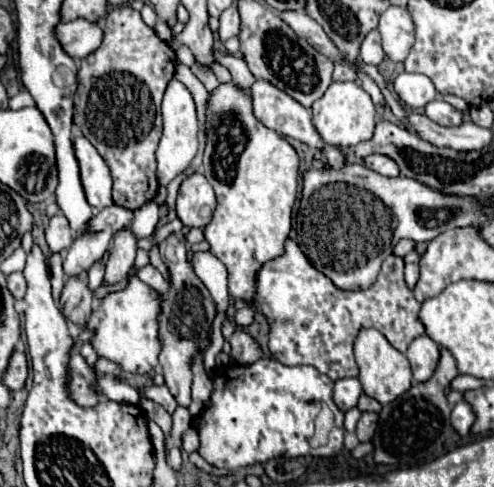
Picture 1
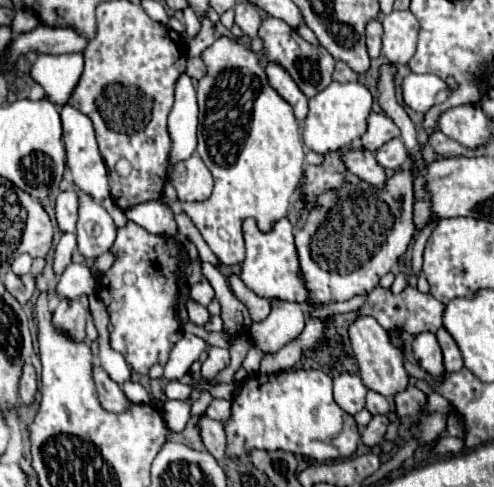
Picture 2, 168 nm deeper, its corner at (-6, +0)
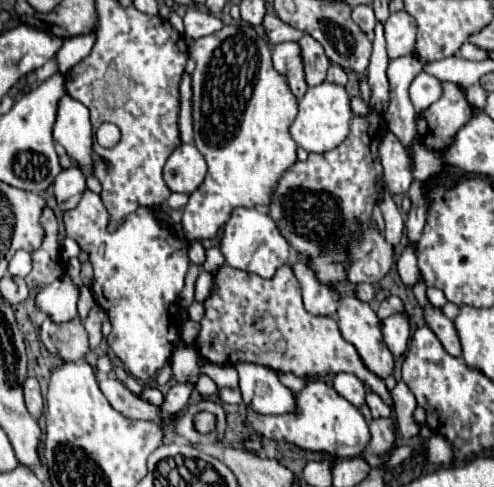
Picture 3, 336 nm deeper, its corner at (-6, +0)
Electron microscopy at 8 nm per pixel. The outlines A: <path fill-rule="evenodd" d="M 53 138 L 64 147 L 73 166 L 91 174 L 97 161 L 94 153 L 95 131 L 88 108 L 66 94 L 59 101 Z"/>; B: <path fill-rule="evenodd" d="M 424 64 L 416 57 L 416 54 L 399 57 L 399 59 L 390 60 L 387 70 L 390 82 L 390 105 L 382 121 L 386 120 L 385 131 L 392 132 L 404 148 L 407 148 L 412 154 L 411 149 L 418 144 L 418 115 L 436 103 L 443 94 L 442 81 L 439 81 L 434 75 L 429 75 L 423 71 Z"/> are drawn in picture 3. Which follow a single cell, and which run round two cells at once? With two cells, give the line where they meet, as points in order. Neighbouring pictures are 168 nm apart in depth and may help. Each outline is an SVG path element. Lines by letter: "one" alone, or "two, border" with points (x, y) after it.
A: one
B: two, border (422, 71), (411, 81), (408, 88), (409, 100), (413, 109), (418, 114)

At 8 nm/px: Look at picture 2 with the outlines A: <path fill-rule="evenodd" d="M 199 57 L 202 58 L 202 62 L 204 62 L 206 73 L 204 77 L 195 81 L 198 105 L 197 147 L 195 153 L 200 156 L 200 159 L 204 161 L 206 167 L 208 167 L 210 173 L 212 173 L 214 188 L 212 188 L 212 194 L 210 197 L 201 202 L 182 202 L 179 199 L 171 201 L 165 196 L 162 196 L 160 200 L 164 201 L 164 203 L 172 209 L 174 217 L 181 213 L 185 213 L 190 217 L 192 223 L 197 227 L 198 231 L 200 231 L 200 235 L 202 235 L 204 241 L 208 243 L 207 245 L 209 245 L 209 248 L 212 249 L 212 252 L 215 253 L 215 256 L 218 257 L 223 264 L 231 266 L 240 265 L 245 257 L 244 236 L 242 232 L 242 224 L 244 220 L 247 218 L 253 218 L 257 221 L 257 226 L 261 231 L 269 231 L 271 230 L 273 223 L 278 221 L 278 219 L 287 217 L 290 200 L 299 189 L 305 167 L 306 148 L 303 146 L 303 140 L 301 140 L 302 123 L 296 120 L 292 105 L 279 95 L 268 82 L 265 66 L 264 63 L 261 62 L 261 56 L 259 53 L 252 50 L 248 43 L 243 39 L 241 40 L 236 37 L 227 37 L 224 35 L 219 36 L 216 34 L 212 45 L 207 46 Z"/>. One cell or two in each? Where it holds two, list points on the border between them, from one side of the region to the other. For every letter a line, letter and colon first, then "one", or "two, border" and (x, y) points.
A: one

